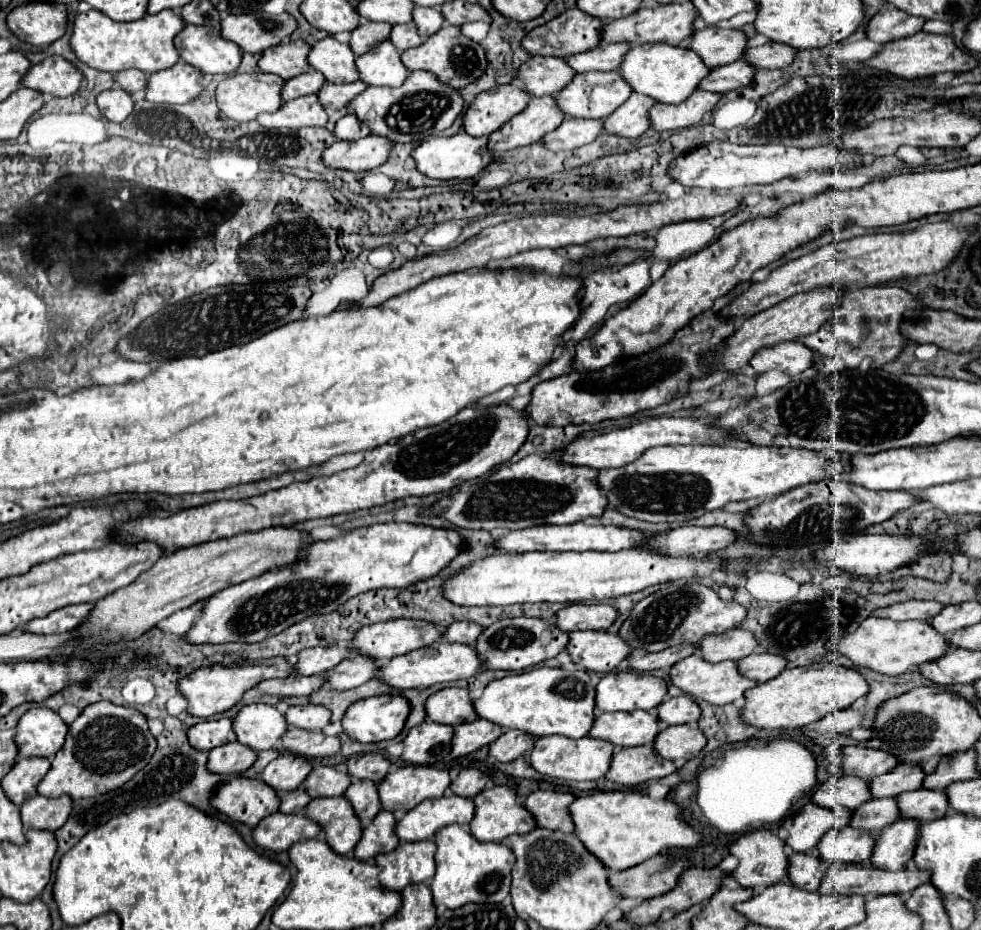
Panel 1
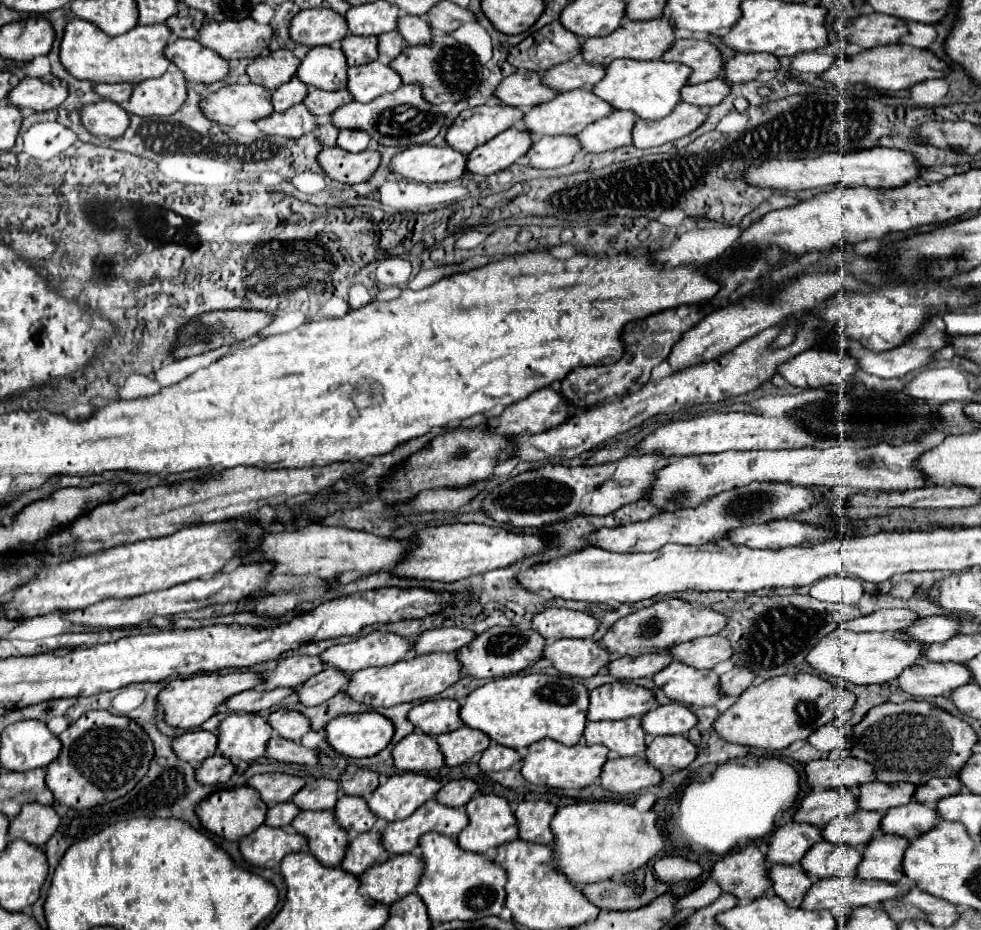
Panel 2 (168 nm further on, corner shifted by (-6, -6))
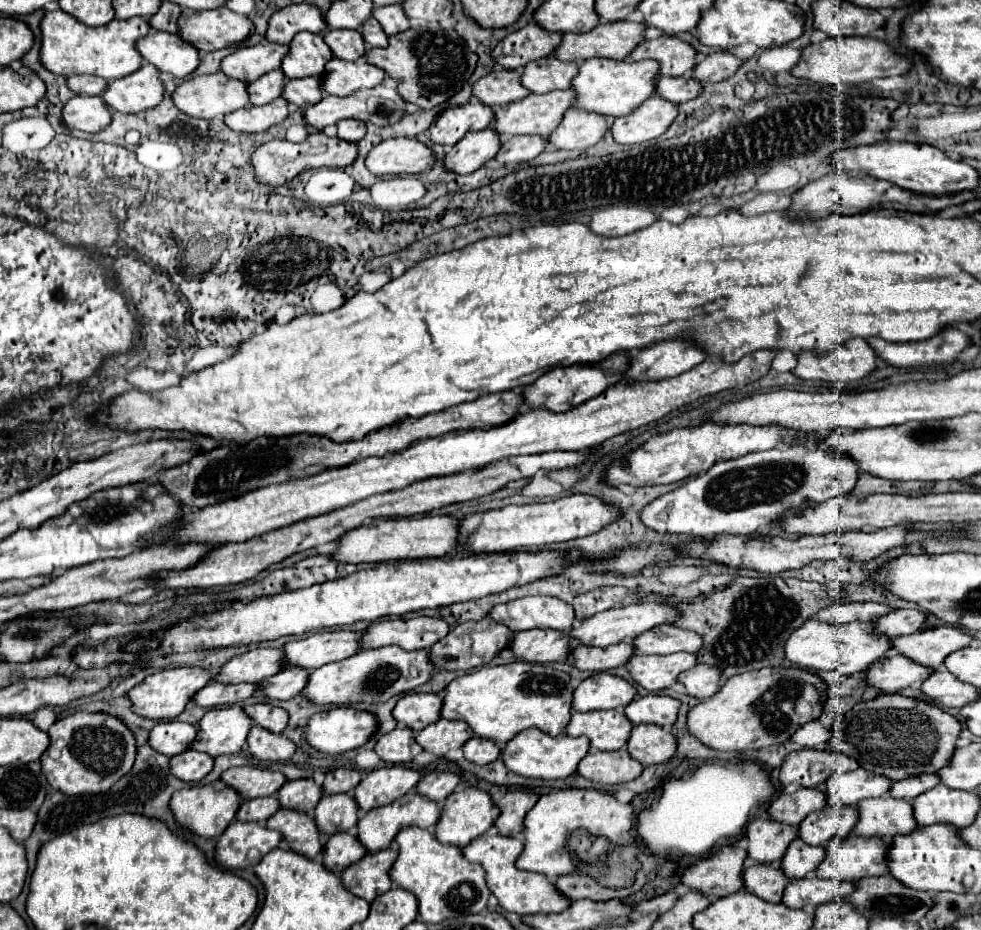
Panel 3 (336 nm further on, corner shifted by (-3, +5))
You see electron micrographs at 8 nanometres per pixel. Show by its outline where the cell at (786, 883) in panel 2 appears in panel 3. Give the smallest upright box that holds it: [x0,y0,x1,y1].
[743,864,789,902]

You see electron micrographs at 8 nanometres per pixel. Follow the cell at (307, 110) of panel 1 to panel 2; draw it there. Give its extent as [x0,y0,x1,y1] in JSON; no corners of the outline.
[254,103,318,139]

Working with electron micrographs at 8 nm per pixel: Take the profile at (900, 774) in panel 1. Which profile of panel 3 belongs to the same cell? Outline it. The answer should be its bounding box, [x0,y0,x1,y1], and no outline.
[827,768,893,806]

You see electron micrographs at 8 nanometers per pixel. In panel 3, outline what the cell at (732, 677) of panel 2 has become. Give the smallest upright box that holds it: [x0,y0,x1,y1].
[679,664,721,700]

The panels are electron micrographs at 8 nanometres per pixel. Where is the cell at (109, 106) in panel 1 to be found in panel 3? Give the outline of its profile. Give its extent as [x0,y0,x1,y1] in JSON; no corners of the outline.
[63,96,111,132]

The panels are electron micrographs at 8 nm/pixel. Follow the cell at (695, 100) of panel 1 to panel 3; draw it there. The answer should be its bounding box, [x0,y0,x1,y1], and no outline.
[611,96,677,144]

